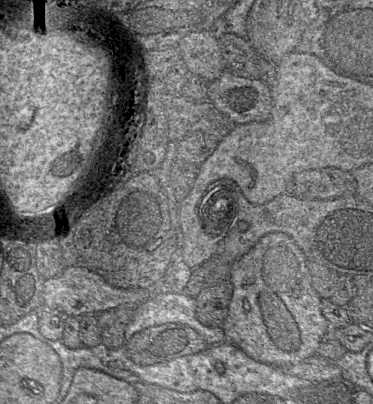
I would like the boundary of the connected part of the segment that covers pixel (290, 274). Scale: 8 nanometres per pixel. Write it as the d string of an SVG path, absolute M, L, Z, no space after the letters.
M272 232L264 235L245 255L233 262L230 270L230 283L233 287L233 295L229 304L227 317L221 327L225 333L226 341L236 345L255 361L274 367L297 363L307 357L315 355L321 339L331 327L322 313L322 298L311 284L311 275L307 267L307 262L308 259L299 246L288 235L282 232Z

